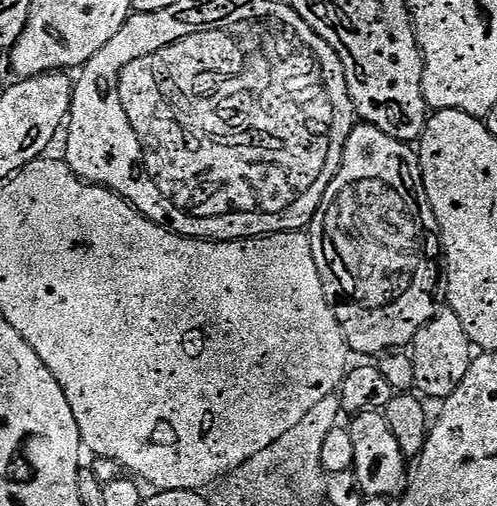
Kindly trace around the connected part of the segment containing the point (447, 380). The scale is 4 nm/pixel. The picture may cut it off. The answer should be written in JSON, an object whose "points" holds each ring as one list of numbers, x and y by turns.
{"points":[[444,309,415,334,409,354,415,367,414,390,420,396,428,395,431,399,442,401,450,397,453,389,461,385,461,381,465,381,465,373,469,373,473,358,473,345,462,328,457,313]]}

